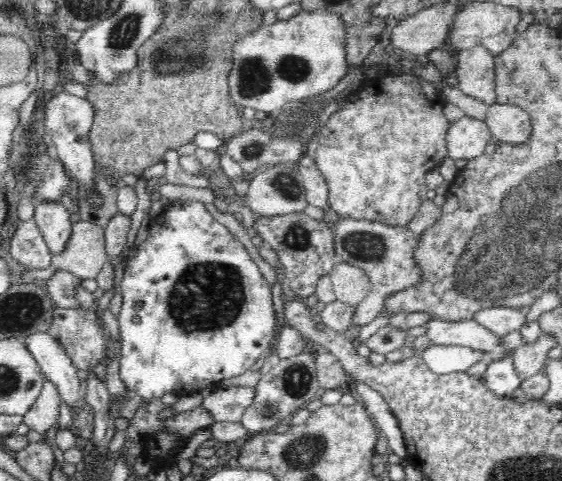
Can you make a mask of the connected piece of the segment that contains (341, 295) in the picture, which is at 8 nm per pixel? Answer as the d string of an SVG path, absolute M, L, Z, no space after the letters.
M342 262L335 264L330 271L330 278L337 300L357 306L371 290L370 279L358 267Z

